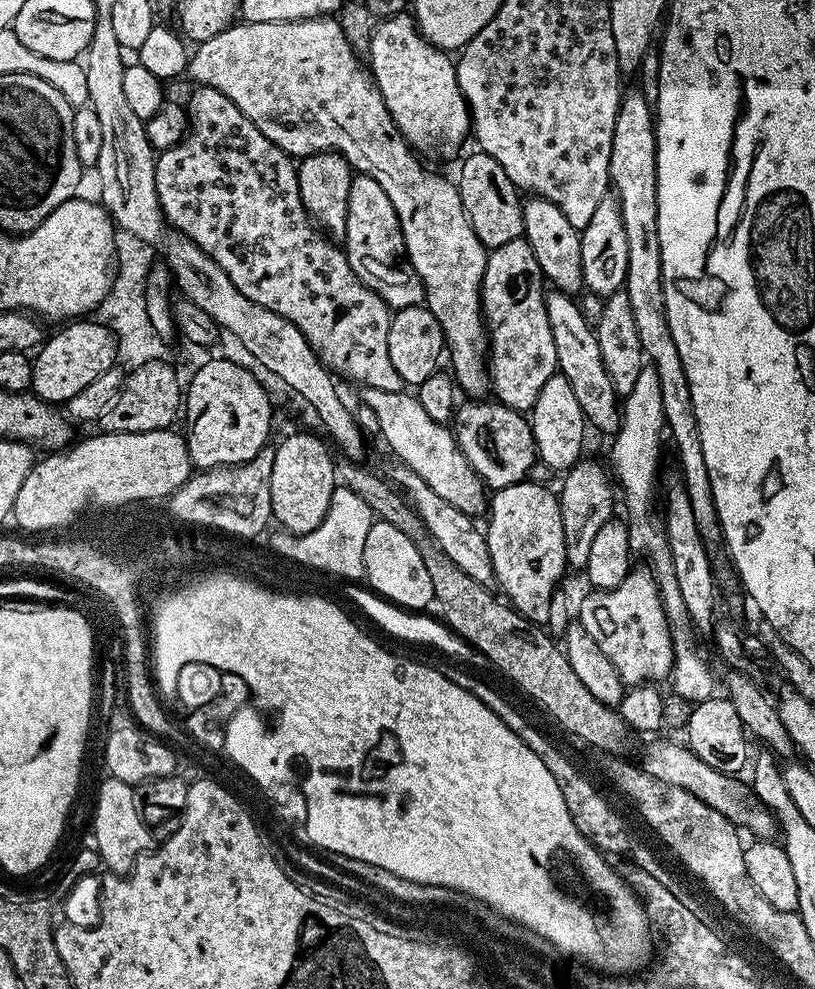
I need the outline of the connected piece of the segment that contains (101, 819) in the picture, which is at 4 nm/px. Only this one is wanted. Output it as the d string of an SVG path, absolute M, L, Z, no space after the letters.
M104 778L96 792L96 817L92 820L92 832L96 835L94 847L100 853L103 867L112 874L127 874L136 867L136 859L153 847L153 833L140 817L140 805L136 803L133 785Z

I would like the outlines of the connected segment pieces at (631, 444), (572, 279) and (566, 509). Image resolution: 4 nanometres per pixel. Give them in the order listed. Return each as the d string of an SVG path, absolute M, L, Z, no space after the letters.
M646 364L640 374L638 374L637 385L634 390L624 397L621 409L620 426L616 430L610 452L611 469L613 470L617 483L621 484L624 492L624 504L626 506L625 524L629 534L630 550L635 559L644 560L647 569L655 578L656 587L659 590L661 604L664 608L664 616L668 620L668 627L672 631L673 648L673 667L670 673L670 681L674 684L673 691L675 695L684 697L693 704L706 701L709 697L715 695L714 676L709 668L707 658L702 654L696 642L697 635L692 625L692 619L689 611L686 609L686 602L682 602L682 592L679 589L678 578L675 577L674 558L670 552L668 539L665 538L663 531L660 531L659 525L654 524L651 516L654 506L654 486L656 484L656 474L660 462L660 446L662 438L664 439L664 411L662 410L662 392L658 381L658 372L651 364Z
M533 195L523 201L524 206L524 234L523 239L528 241L530 250L534 250L534 258L538 258L538 266L542 270L545 281L552 285L559 292L576 294L584 288L584 275L582 274L582 242L580 232L574 226L570 226L570 221L554 202L543 200L541 196Z
M581 458L575 466L563 473L564 485L558 488L560 509L562 510L562 526L566 534L566 556L569 565L576 570L586 566L586 558L590 558L590 549L598 530L608 520L613 519L612 512L612 486L610 472L596 460Z

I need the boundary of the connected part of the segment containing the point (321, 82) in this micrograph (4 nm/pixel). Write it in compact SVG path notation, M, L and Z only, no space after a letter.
M316 16L313 20L291 20L290 22L233 23L225 28L224 31L214 34L214 38L206 38L195 45L194 51L189 55L186 72L189 77L192 75L196 79L195 83L197 85L212 85L212 87L224 94L226 98L230 98L230 102L234 102L234 106L238 106L238 110L242 110L242 114L246 114L246 118L250 118L250 122L254 122L254 126L258 126L258 130L262 130L262 134L266 134L266 138L270 138L270 142L274 142L274 146L278 146L287 156L303 158L315 152L326 152L329 150L338 152L341 156L346 157L353 173L374 178L374 182L378 182L378 186L382 186L382 191L386 194L386 198L390 198L390 206L394 206L394 214L398 214L400 219L400 229L404 231L406 260L422 282L424 287L424 304L434 314L434 318L438 318L438 326L442 326L444 331L446 352L449 357L452 355L451 375L454 377L459 391L463 395L465 392L465 397L487 397L490 392L487 361L490 355L490 337L480 306L480 287L482 286L482 278L486 270L489 249L484 247L484 243L480 241L478 234L474 234L474 226L470 226L470 218L462 206L459 187L453 181L451 184L446 177L439 176L438 173L431 172L430 169L423 168L420 165L420 160L416 157L419 155L417 155L412 145L405 140L398 130L394 118L390 118L390 110L386 110L386 102L382 98L382 94L376 89L369 69L362 63L361 57L356 55L356 51L352 49L350 42L346 42L339 19L332 16Z

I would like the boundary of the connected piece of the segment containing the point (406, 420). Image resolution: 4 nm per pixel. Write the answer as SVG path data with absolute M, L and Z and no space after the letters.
M364 388L362 394L362 403L378 414L379 435L384 436L389 450L397 456L395 459L414 470L414 474L418 474L418 478L422 478L422 482L426 482L426 486L430 486L434 494L446 498L450 506L458 506L458 510L475 517L476 508L483 504L485 507L486 485L470 466L470 462L466 462L453 429L448 424L434 422L434 418L430 418L430 414L422 410L422 402L411 391L387 392L377 388Z

